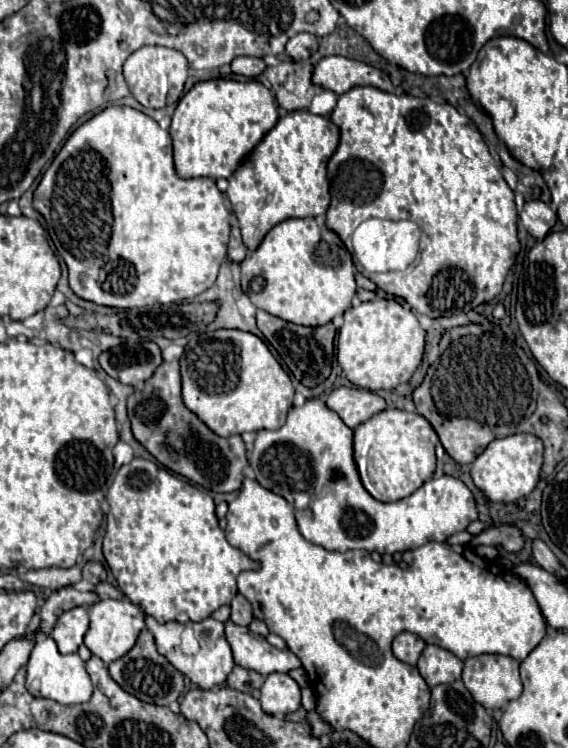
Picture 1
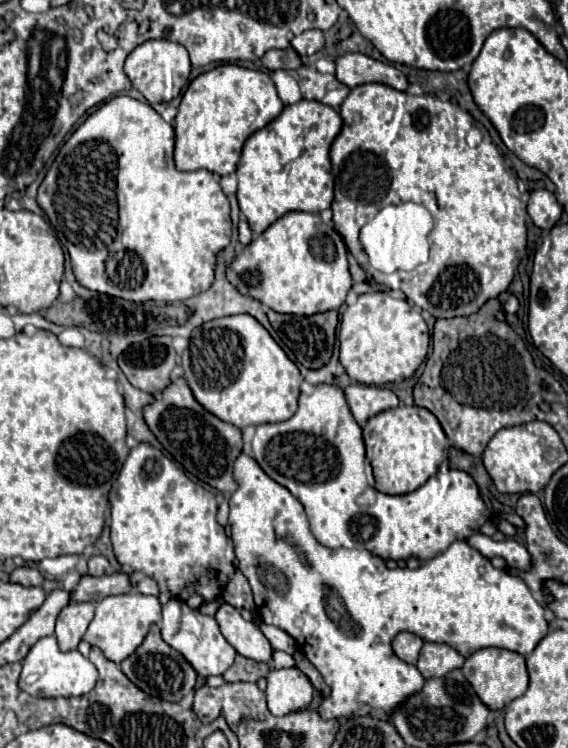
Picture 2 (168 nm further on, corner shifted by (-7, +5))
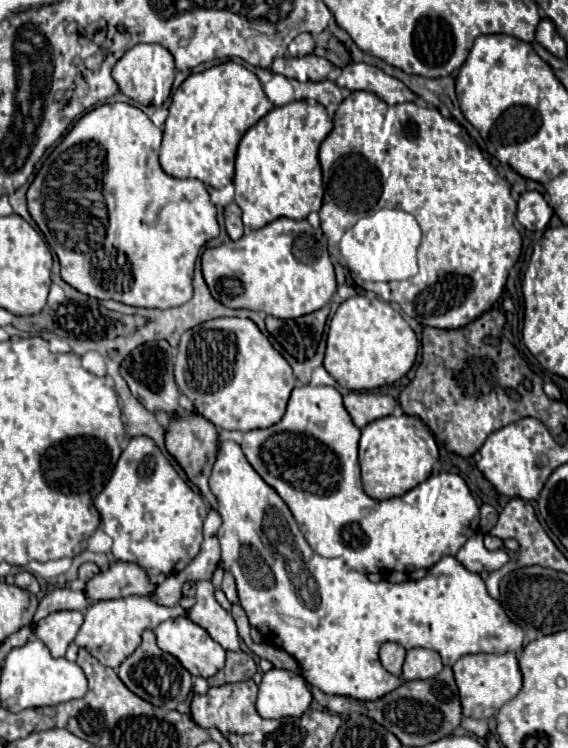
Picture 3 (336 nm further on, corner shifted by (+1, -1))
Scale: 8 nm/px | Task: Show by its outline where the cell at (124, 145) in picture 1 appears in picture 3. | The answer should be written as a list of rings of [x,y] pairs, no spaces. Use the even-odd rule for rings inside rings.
[[[114,102],[114,104],[102,104],[90,112],[86,112],[74,128],[64,136],[64,140],[48,154],[42,168],[38,170],[34,182],[28,188],[28,212],[42,230],[46,242],[56,252],[62,268],[62,280],[68,282],[78,292],[100,298],[100,300],[118,300],[128,306],[140,306],[140,308],[176,308],[180,304],[186,304],[192,298],[192,276],[194,276],[194,264],[204,248],[204,244],[218,236],[218,222],[216,222],[216,208],[210,202],[210,196],[206,192],[206,186],[200,180],[180,180],[168,176],[158,162],[158,150],[162,142],[162,130],[152,124],[152,120],[136,106]]]

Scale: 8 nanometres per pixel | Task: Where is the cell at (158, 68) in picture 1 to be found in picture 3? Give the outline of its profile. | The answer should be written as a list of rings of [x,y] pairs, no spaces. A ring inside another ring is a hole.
[[[136,44],[130,48],[112,68],[112,78],[120,86],[120,90],[132,98],[138,108],[149,117],[154,114],[154,109],[162,106],[162,102],[170,96],[172,92],[172,82],[174,82],[176,66],[172,54],[160,46],[160,44]]]

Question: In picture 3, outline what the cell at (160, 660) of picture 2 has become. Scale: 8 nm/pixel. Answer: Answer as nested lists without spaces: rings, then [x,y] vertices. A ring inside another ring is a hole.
[[[146,630],[142,634],[142,644],[120,664],[118,676],[136,696],[148,700],[154,706],[162,706],[164,710],[176,710],[176,706],[184,702],[192,690],[190,672],[172,654],[158,648],[152,630]]]

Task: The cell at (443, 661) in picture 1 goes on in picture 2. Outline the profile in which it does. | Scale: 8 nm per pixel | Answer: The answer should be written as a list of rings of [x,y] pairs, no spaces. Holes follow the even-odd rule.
[[[426,642],[416,666],[422,672],[422,676],[428,680],[432,676],[444,676],[456,668],[462,668],[464,660],[466,658],[460,652],[456,652],[454,648],[450,648],[448,644]]]

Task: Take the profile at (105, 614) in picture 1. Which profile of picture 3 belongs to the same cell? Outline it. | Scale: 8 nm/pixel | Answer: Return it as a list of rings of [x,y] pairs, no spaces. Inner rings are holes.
[[[126,596],[126,598],[116,598],[116,600],[100,600],[94,602],[86,614],[84,614],[84,624],[78,630],[76,644],[86,648],[100,664],[118,668],[142,642],[142,632],[146,628],[156,628],[160,622],[168,618],[176,618],[180,614],[186,614],[182,606],[160,606],[148,596]]]

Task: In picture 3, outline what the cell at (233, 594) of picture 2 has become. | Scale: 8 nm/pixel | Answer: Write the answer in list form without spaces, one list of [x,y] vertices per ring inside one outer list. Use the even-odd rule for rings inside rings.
[[[224,572],[224,580],[222,580],[222,590],[226,594],[226,598],[234,604],[238,602],[238,594],[236,594],[236,584],[234,584],[234,576],[230,572]]]

